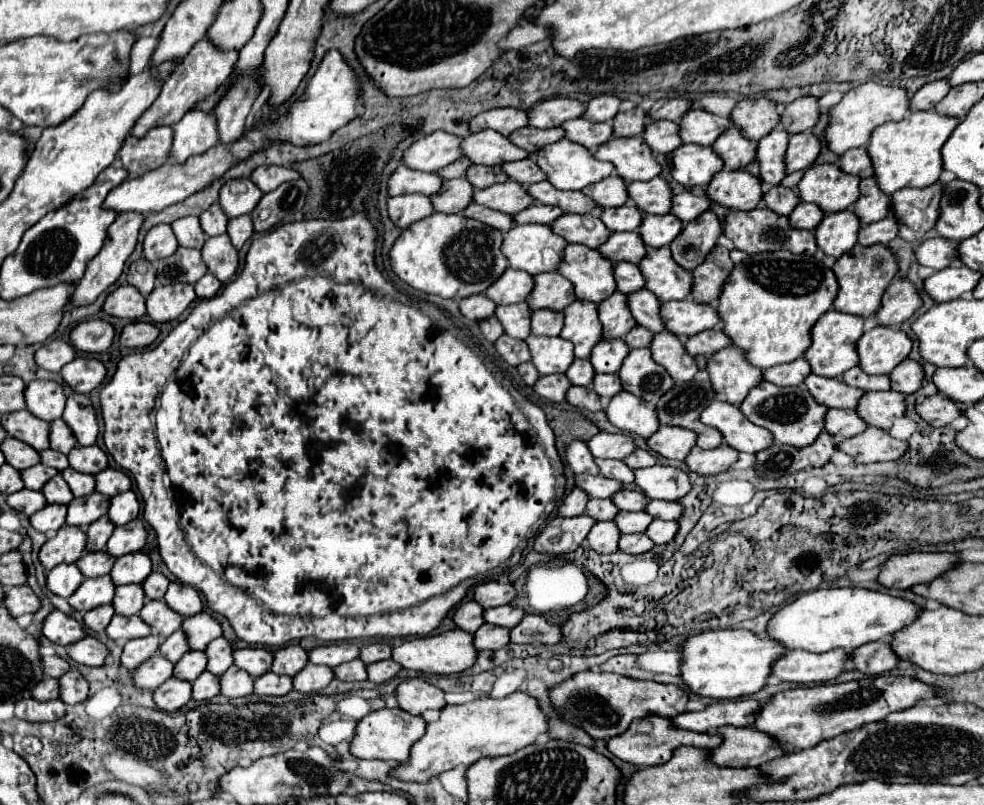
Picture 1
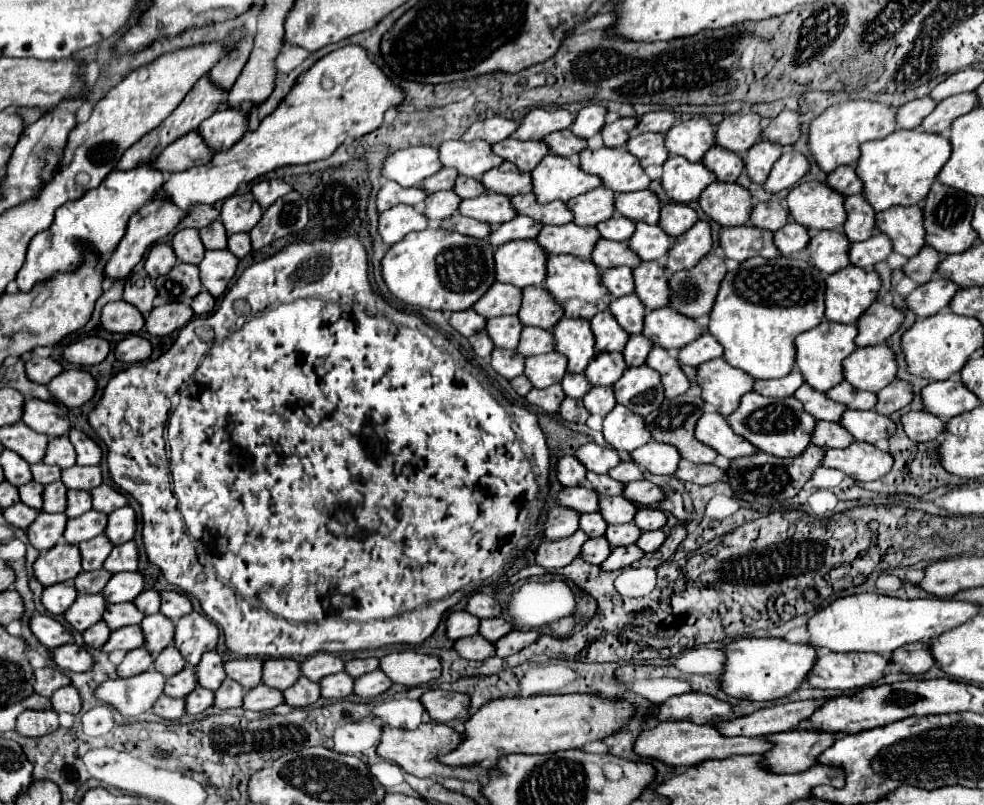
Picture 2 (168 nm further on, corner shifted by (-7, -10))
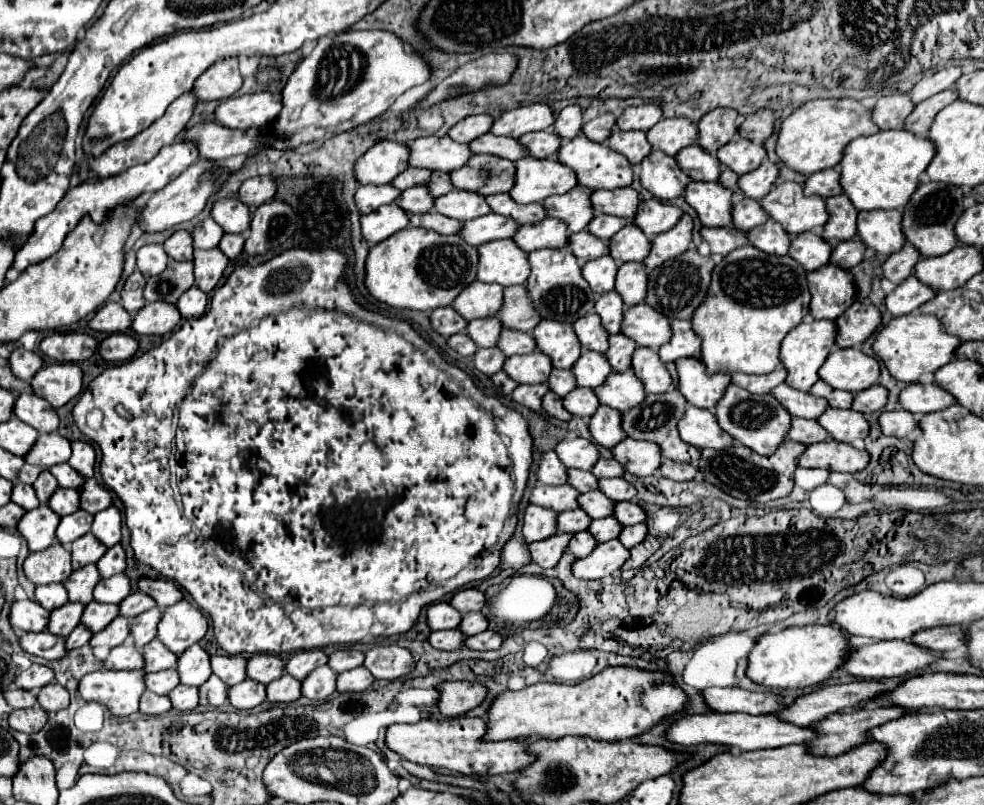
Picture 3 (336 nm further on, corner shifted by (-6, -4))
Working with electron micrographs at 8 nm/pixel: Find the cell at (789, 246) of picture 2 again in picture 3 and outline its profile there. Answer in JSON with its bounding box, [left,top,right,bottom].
[748,219,790,255]

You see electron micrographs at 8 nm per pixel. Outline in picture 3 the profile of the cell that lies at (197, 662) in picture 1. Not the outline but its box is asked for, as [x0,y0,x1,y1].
[146,669,180,695]

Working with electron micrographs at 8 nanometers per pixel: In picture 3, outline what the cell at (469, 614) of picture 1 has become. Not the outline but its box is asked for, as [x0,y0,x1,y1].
[426,603,462,631]

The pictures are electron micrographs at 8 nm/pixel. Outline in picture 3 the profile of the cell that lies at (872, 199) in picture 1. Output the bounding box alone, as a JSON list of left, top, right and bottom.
[822,195,858,243]

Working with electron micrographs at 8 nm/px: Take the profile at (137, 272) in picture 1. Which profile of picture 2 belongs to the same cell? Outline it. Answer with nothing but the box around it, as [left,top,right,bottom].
[123,273,157,317]

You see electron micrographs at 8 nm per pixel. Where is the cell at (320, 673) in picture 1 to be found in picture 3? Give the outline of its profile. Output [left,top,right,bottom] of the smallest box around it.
[266,675,302,703]

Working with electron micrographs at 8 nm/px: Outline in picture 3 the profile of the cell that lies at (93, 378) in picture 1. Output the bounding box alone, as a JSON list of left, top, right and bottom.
[30,363,82,409]

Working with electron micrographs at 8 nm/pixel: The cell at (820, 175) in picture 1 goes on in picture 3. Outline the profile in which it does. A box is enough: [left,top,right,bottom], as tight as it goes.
[760,183,828,235]

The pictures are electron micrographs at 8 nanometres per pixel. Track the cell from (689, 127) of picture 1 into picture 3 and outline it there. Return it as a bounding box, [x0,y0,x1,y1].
[646,117,698,155]

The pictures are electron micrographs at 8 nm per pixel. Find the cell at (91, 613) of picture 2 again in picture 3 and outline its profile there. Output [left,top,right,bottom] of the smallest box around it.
[48,603,82,637]

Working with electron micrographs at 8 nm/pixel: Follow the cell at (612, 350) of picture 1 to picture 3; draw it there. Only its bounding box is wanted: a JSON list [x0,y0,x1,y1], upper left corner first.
[572,351,612,389]

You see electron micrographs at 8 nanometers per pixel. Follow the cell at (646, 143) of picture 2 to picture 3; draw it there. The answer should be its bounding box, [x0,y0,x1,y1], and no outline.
[606,129,650,165]

